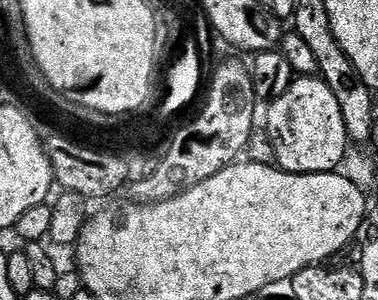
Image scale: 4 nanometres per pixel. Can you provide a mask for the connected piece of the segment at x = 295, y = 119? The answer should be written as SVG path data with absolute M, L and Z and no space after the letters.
M301 75L293 78L290 89L286 89L286 93L278 97L278 101L270 104L267 111L266 128L274 145L275 166L280 170L295 175L321 175L327 171L335 172L343 164L344 155L350 148L346 121L342 117L342 109L334 98L334 93L330 93L330 85L326 85L323 79L316 75Z

